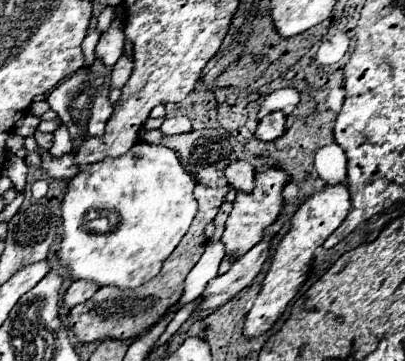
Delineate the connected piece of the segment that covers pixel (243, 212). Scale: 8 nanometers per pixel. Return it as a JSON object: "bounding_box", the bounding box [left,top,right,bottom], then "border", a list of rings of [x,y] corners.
{"bounding_box":[222,169,288,255],"border":[[[264,169],[260,173],[256,173],[256,187],[252,193],[240,193],[234,199],[234,207],[228,215],[226,221],[226,229],[222,235],[222,243],[226,247],[226,255],[244,255],[246,251],[250,251],[260,239],[262,239],[262,229],[270,223],[276,221],[280,209],[282,209],[282,187],[288,181],[288,175],[282,169]]]}

